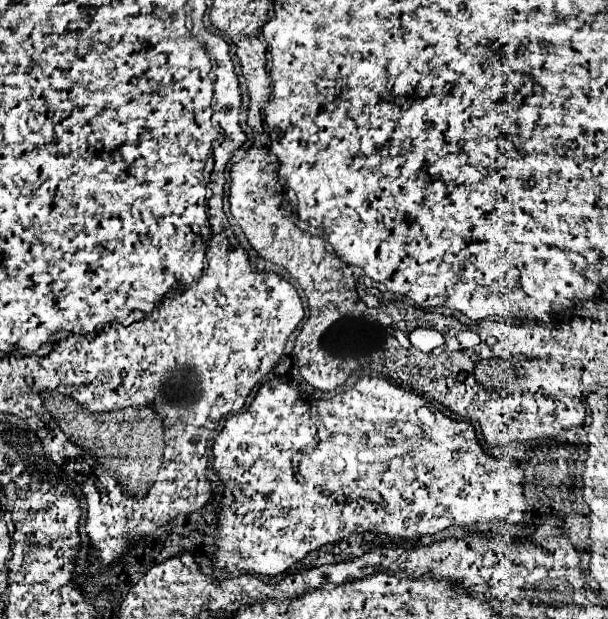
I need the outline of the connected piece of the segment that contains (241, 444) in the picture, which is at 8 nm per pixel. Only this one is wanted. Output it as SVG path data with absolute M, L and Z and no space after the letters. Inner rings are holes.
M277 377L275 381L269 381L259 389L247 411L241 411L225 421L223 431L213 441L213 457L215 457L213 467L217 469L219 479L225 483L225 493L221 501L221 519L219 519L221 529L217 541L219 551L213 555L213 565L219 569L227 569L229 573L247 571L253 575L273 577L277 573L283 573L295 561L303 559L309 551L319 549L321 545L327 543L349 539L349 535L353 533L373 532L385 534L392 539L417 537L417 545L429 545L451 537L461 539L477 534L479 530L484 532L483 524L489 521L507 521L506 526L510 523L521 523L525 511L521 467L517 467L514 456L513 459L505 458L504 445L492 447L486 443L479 421L473 423L468 419L451 419L445 413L441 413L435 405L431 405L425 397L379 377L363 377L349 391L319 401L299 399L299 393L287 381ZM305 449L311 449L311 453L307 453L307 465L303 463L297 465L297 459Z

